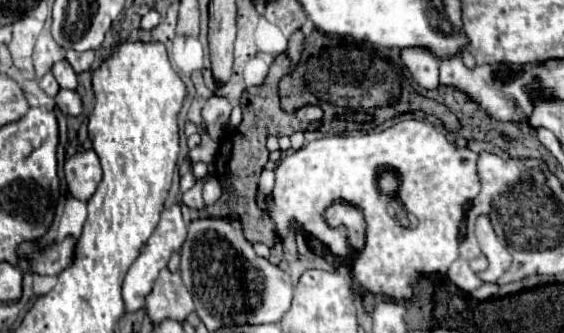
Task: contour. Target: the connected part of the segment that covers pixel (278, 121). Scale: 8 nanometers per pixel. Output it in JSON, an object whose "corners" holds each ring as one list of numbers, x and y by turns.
{"corners":[[301,30,293,32,291,38,289,38,287,50,275,58,275,62,271,64,271,70,269,70,265,82,261,86,247,88,243,92,243,98,241,98,243,122,231,134,231,150,221,150,219,156,217,156,217,162,215,162,217,180,223,186,223,194,221,194,221,198,213,206,209,206,209,208,205,208,201,212,201,216,209,216,209,218,239,220,243,224,243,232,245,232,245,238,249,242,263,242,263,244,267,244,271,248,271,262,273,264,281,262,283,250,281,250,281,242,277,242,277,238,275,238,275,222,257,204,257,184,259,184,259,174,261,174,261,170,263,170,263,166,267,164,267,158,269,158,269,152,265,148,267,136,269,134,283,136,279,132,305,130,303,122,299,120,299,116,295,112,289,114,289,112,285,112,279,106,279,92,277,92,279,90,279,80,287,72,291,72,297,66,297,62,299,62,299,56,303,52,303,38,305,36,303,36]]}

